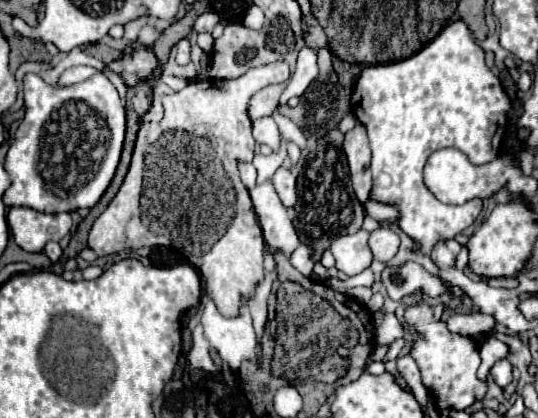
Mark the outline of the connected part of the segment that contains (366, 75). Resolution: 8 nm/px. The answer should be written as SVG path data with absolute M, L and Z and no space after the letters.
M463 20L447 24L437 38L409 58L363 68L357 86L353 88L351 104L353 114L357 112L357 120L367 128L369 148L373 154L373 188L369 196L373 202L391 204L397 208L397 224L413 240L419 254L429 256L437 242L455 238L475 222L481 212L479 198L473 198L461 206L451 206L439 202L423 184L423 166L431 152L453 146L464 152L473 164L481 165L494 160L502 149L501 141L511 102L503 92L499 78L493 76L493 72L485 66L483 48L475 42Z

